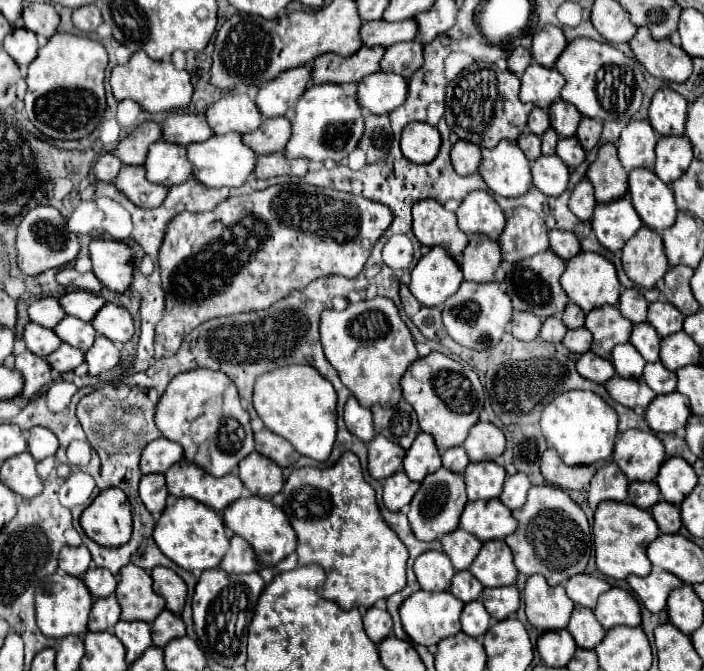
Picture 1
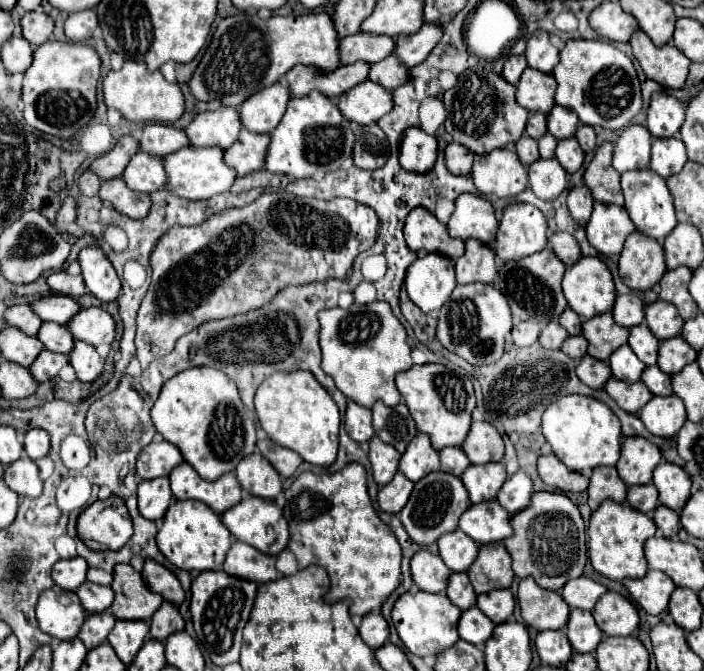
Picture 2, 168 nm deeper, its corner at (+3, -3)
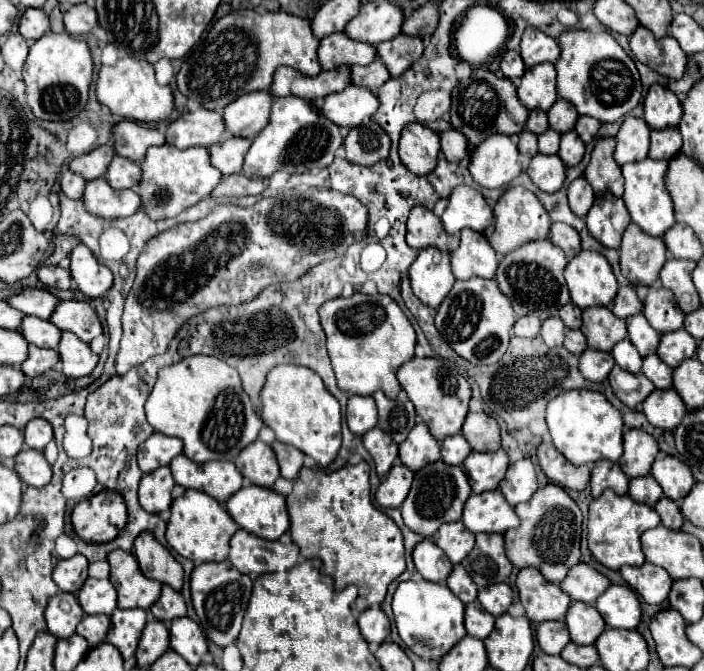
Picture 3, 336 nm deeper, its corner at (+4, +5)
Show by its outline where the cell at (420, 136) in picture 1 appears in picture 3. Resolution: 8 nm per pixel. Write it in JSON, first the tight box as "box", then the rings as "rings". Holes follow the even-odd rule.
{"box":[398,123,440,175],"rings":[[[412,123],[402,129],[400,147],[398,147],[402,163],[414,175],[428,175],[440,155],[440,137],[436,131],[422,123]]]}

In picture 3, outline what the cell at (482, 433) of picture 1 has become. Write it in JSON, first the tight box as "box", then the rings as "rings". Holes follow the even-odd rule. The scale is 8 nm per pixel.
{"box":[462,413,500,451],"rings":[[[468,413],[462,427],[462,435],[476,451],[500,449],[500,427],[496,419],[486,413]]]}

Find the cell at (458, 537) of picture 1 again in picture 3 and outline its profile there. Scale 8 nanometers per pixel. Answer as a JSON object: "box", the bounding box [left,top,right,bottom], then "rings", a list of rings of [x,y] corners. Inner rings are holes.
{"box":[438,521,474,563],"rings":[[[462,521],[456,523],[446,523],[440,529],[440,539],[438,547],[448,555],[452,563],[460,563],[474,547],[474,533],[468,531]]]}

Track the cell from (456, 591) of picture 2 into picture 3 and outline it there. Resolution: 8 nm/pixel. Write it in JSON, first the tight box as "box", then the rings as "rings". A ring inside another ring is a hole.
{"box":[448,565,478,603],"rings":[[[456,565],[452,575],[448,577],[448,587],[450,591],[462,601],[462,603],[470,603],[476,599],[478,595],[478,587],[472,581],[472,577],[466,573],[466,569],[462,565]]]}

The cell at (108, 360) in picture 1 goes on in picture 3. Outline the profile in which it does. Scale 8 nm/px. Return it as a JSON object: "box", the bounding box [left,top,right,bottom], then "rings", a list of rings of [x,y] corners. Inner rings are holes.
{"box":[58,331,98,379],"rings":[[[68,331],[62,333],[58,353],[60,353],[60,363],[62,363],[62,373],[66,377],[76,379],[76,377],[90,375],[98,363],[98,355],[84,341],[80,341],[76,335]]]}

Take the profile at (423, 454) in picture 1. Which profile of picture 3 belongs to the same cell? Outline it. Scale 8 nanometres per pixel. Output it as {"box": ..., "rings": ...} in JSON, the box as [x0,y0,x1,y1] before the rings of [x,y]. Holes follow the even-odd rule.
{"box":[400,423,440,471],"rings":[[[418,423],[408,433],[406,441],[400,443],[400,461],[412,471],[418,471],[424,465],[434,463],[438,459],[440,459],[440,443],[430,435],[424,423]]]}

